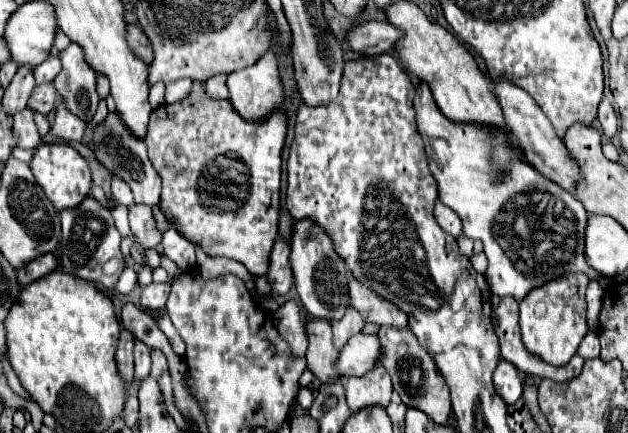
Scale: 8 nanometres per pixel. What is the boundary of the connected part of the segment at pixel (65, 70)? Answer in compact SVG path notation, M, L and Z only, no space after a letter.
M70 43L64 51L58 53L58 59L62 63L62 71L52 81L54 89L60 97L66 99L68 109L74 115L90 121L98 107L94 67L86 61L78 43Z

